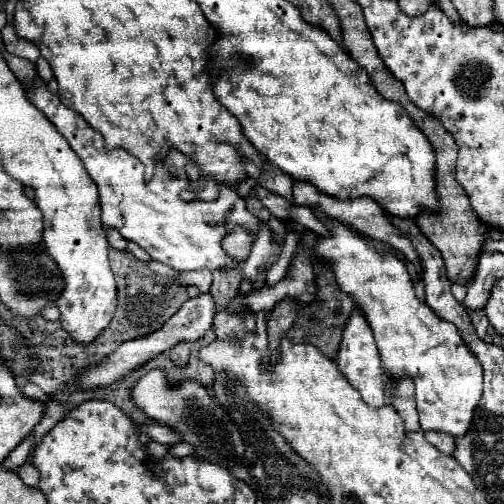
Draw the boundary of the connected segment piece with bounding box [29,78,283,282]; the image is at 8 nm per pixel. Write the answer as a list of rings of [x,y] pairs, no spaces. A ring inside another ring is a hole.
[[[41,78],[35,80],[35,88],[29,90],[29,96],[31,102],[43,114],[47,114],[47,118],[65,136],[65,140],[83,160],[89,176],[97,184],[99,204],[103,208],[103,224],[119,230],[123,238],[137,242],[153,260],[163,262],[179,272],[199,268],[207,268],[209,272],[225,268],[237,270],[243,276],[243,280],[249,282],[257,282],[259,274],[267,274],[271,266],[279,260],[283,242],[275,240],[273,230],[269,228],[267,222],[249,214],[249,210],[245,208],[245,200],[229,186],[221,184],[219,198],[211,202],[181,198],[183,190],[193,190],[193,182],[187,178],[185,170],[187,164],[191,164],[191,160],[179,150],[169,150],[165,158],[159,158],[155,162],[153,178],[147,178],[143,172],[143,164],[135,156],[131,156],[123,148],[107,150],[103,134],[87,126],[87,122],[83,122],[83,118],[79,118],[75,110],[67,110],[67,106],[59,102],[59,96],[47,90]],[[171,170],[175,170],[175,174]],[[235,226],[245,228],[253,236],[253,246],[245,260],[231,258],[221,244],[221,240]]]

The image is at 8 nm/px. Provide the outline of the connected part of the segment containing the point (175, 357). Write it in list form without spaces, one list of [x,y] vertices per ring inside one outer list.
[[[179,342],[177,346],[173,346],[171,350],[165,352],[167,358],[171,358],[173,362],[177,362],[179,366],[185,366],[189,360],[189,344],[187,342]]]

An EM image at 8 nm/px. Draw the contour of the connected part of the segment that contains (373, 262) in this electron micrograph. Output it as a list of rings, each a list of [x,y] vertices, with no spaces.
[[[315,210],[315,214],[333,230],[331,238],[319,240],[317,254],[325,262],[333,264],[339,288],[353,294],[355,304],[367,316],[387,374],[387,388],[393,390],[403,378],[413,380],[421,430],[437,430],[455,438],[463,436],[469,430],[475,406],[481,400],[483,380],[479,360],[471,354],[459,330],[455,330],[451,322],[443,322],[415,296],[409,272],[397,256],[381,256],[347,226],[329,222],[319,210]]]

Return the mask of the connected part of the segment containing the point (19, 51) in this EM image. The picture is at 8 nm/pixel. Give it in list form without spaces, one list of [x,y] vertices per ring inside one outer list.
[[[17,38],[15,42],[11,42],[9,44],[11,46],[11,52],[13,54],[17,54],[19,58],[25,58],[25,60],[31,60],[31,62],[37,62],[39,60],[39,48],[33,44],[33,42],[29,42],[29,40],[23,40],[23,38]]]

